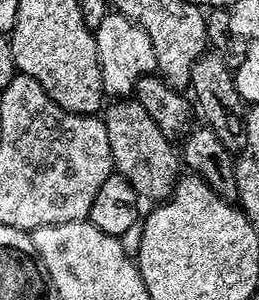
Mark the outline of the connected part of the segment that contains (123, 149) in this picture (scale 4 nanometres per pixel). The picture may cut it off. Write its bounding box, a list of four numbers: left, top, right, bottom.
[101,99,181,203]

